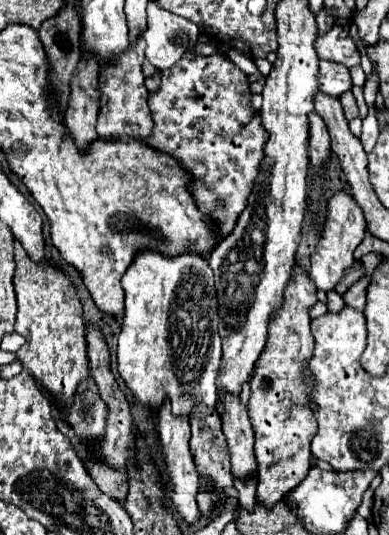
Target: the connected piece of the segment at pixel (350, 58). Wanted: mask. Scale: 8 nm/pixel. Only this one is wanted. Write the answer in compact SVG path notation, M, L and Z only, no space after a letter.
M350 23L346 25L332 25L330 31L322 33L314 41L314 49L320 59L336 61L346 67L360 65L360 55L356 55L356 45L350 39Z

